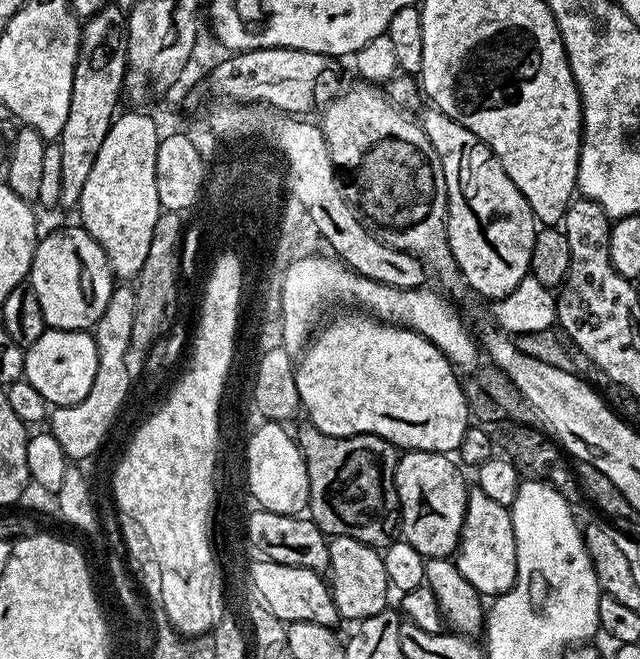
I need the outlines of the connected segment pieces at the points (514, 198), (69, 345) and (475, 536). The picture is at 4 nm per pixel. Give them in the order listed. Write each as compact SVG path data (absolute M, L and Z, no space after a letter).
M439 110L431 111L425 114L424 120L422 119L422 127L426 138L430 138L434 150L439 154L440 161L442 162L442 170L446 174L446 190L448 191L448 245L452 247L456 265L460 267L460 272L463 274L466 283L468 283L469 289L473 293L481 292L482 295L489 296L489 301L498 301L506 294L513 292L518 286L518 282L522 282L522 278L529 275L532 267L532 251L534 250L534 238L538 231L538 221L535 214L530 210L530 206L526 202L522 190L518 190L518 186L514 186L510 174L506 174L506 170L499 158L473 132L466 130L466 126L454 122L452 116L447 116L445 112Z
M48 328L26 349L24 354L23 379L34 386L48 406L65 408L82 402L94 386L94 374L98 370L98 350L96 338L91 331L71 332Z
M473 487L468 494L466 518L460 535L460 547L454 553L454 563L462 578L466 578L466 582L470 582L470 586L474 586L481 597L495 598L514 586L518 554L512 513L506 506L494 502L494 498L482 494L478 487Z

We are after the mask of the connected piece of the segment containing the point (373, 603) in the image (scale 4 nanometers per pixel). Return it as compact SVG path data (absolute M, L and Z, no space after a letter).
M349 536L331 537L328 549L330 550L330 558L328 559L327 571L332 572L332 576L330 575L332 598L341 621L363 622L369 620L374 614L385 611L389 607L390 585L386 578L383 555L370 545L358 542Z

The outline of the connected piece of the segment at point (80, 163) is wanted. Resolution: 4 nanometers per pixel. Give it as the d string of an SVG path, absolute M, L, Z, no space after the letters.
M108 2L82 24L80 53L74 66L74 86L70 94L70 114L66 114L66 126L62 126L58 141L62 150L61 209L75 209L80 203L86 178L90 178L90 170L94 170L94 158L98 158L98 150L102 150L102 142L106 142L106 134L121 107L120 96L122 100L127 72L128 18L123 7L115 8Z

